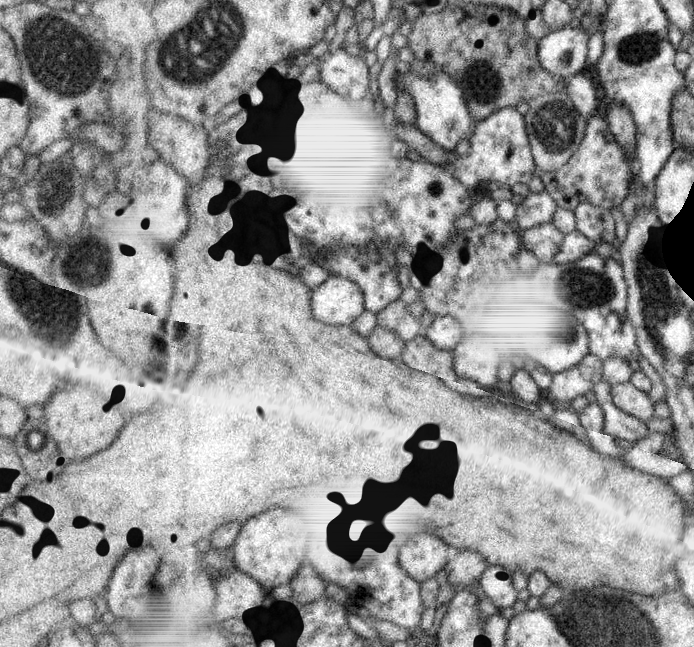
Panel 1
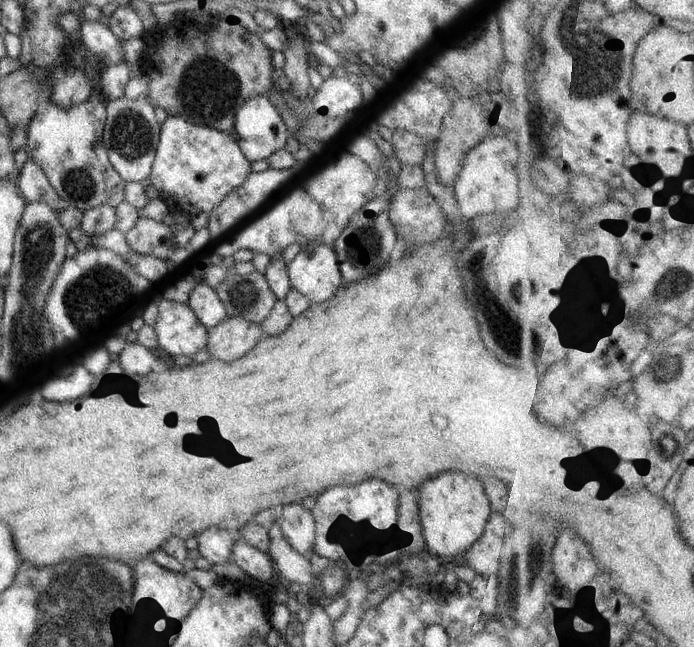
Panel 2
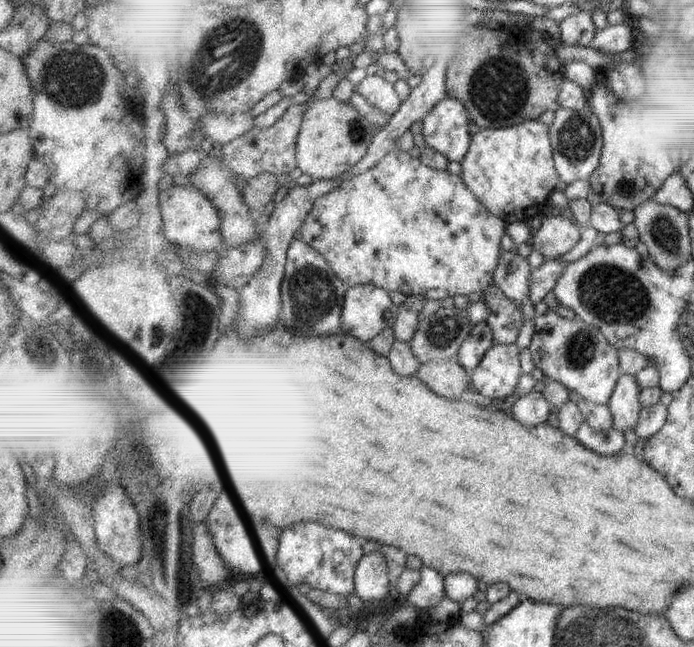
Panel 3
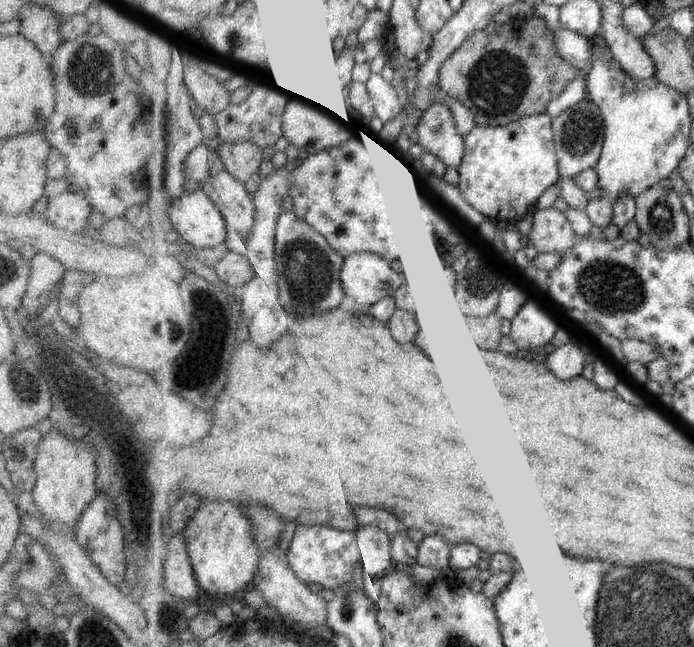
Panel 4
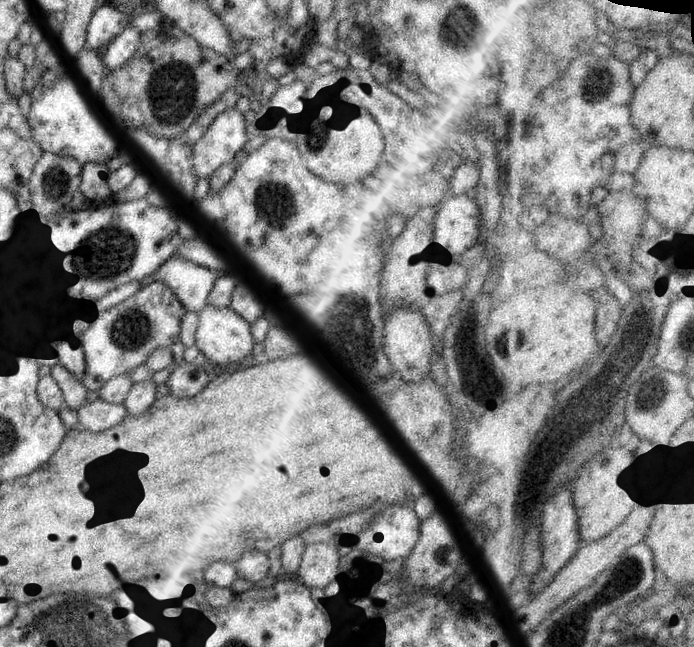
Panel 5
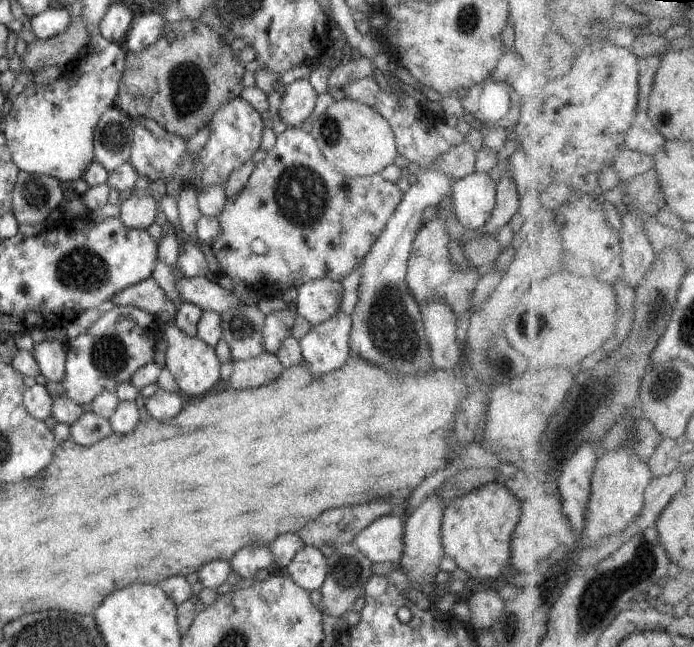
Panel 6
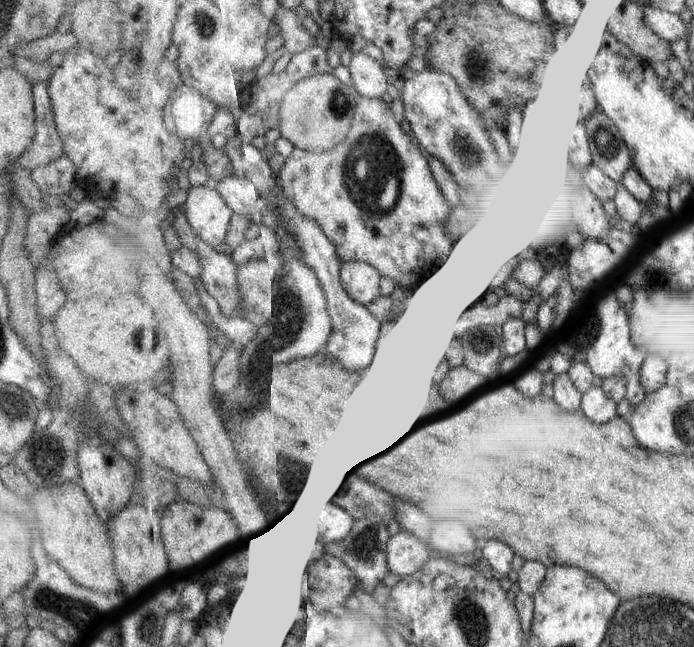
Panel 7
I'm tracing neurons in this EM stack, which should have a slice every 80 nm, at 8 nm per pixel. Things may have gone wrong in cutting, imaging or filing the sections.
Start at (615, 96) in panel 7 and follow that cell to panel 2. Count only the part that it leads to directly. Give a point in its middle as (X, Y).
(66, 144)

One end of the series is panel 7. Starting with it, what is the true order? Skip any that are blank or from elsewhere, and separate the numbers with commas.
7, 6, 5, 4, 3, 2, 1

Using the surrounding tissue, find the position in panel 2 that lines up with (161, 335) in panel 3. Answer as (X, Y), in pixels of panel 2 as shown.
(510, 291)

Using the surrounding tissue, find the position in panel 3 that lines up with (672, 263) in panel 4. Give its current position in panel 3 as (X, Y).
(673, 266)

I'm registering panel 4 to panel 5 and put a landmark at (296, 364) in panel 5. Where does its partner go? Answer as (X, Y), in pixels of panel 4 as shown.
(427, 368)

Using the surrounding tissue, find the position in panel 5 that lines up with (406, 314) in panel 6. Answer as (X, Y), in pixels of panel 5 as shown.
(374, 342)

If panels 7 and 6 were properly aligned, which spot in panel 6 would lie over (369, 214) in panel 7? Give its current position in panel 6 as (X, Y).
(312, 230)

